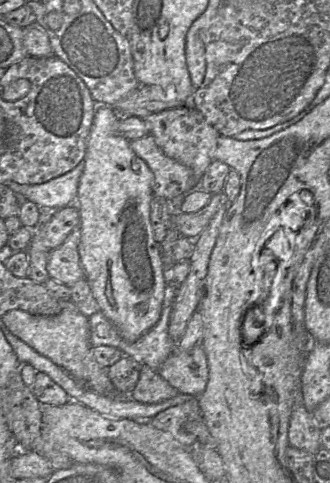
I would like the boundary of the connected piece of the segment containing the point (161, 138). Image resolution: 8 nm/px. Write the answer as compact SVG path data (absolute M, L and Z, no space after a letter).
M192 104L153 113L145 117L144 120L157 146L166 156L192 171L198 188L206 169L215 160L214 153L218 138L221 136L218 131L206 121L203 114Z

